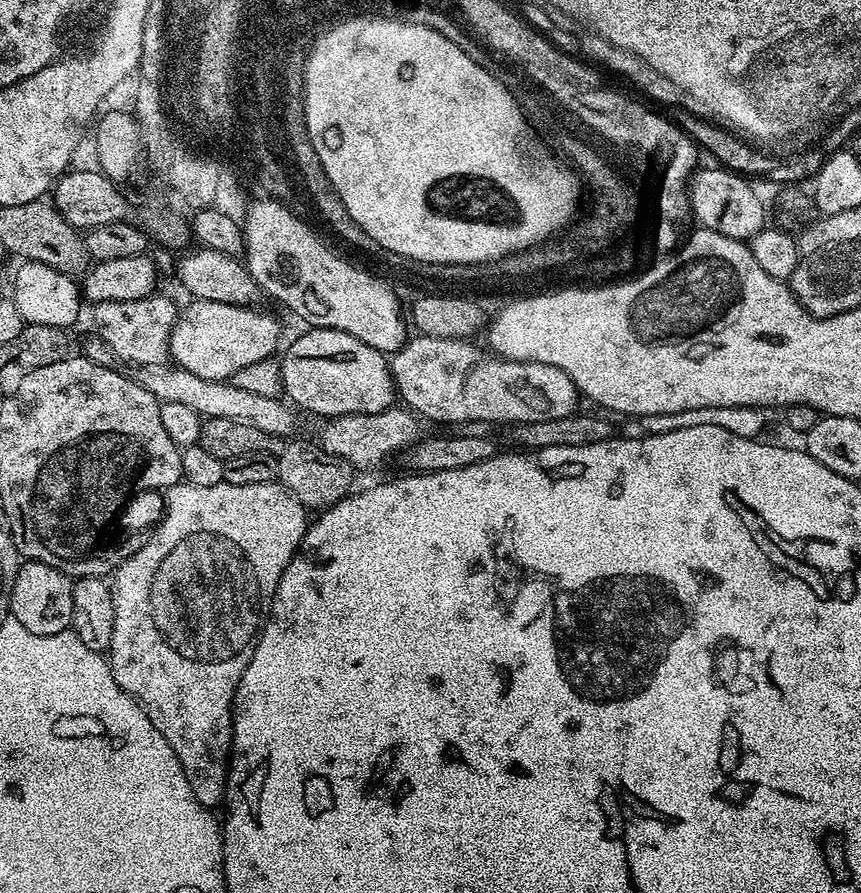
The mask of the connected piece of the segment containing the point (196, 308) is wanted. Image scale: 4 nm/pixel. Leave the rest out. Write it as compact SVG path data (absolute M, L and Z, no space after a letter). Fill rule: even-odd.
M198 299L191 303L168 333L171 359L179 367L190 370L190 374L207 380L228 380L242 366L267 360L275 353L272 351L280 340L280 324L274 317L242 304Z

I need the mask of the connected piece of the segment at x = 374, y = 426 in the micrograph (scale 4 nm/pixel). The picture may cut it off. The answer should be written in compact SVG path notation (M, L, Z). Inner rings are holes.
M393 406L378 414L350 414L349 416L333 416L325 419L320 428L318 443L330 454L342 458L352 465L353 469L372 472L380 468L391 456L400 451L411 449L421 439L421 421L415 412L404 406Z

